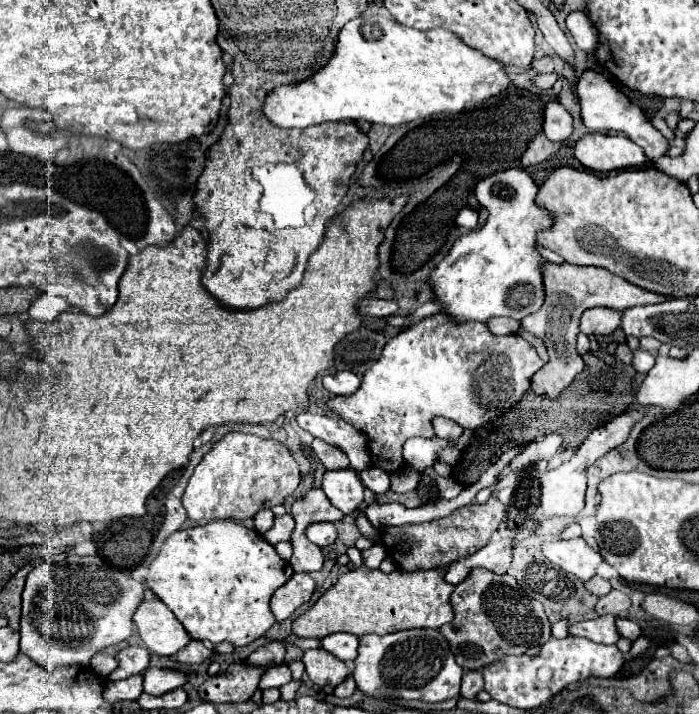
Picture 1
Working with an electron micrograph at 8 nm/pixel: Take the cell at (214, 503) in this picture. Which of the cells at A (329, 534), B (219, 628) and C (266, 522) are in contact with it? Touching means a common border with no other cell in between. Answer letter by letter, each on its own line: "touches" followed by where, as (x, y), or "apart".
A: apart
B: touches (212, 520)
C: touches (261, 510)

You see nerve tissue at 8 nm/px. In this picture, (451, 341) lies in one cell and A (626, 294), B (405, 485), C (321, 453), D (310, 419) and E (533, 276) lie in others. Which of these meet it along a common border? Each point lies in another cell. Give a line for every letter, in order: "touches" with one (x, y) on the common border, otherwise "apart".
A: touches (534, 375)
B: touches (398, 471)
C: apart
D: touches (359, 431)
E: touches (462, 323)

